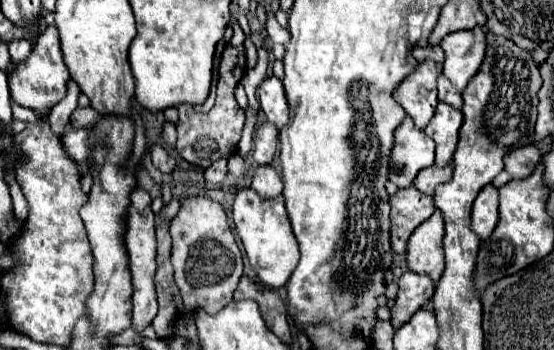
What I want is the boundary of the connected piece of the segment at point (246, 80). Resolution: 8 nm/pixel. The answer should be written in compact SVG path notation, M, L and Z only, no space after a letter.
M265 44L259 46L259 48L257 48L257 54L259 54L259 62L257 62L257 66L251 68L251 70L247 70L245 76L241 78L241 84L243 84L245 94L247 94L247 98L249 98L247 108L251 108L255 114L259 112L259 102L257 102L255 92L257 92L257 86L263 82L263 78L265 78L265 74L267 74L267 64L269 64L269 52L267 52L267 46L265 46Z

